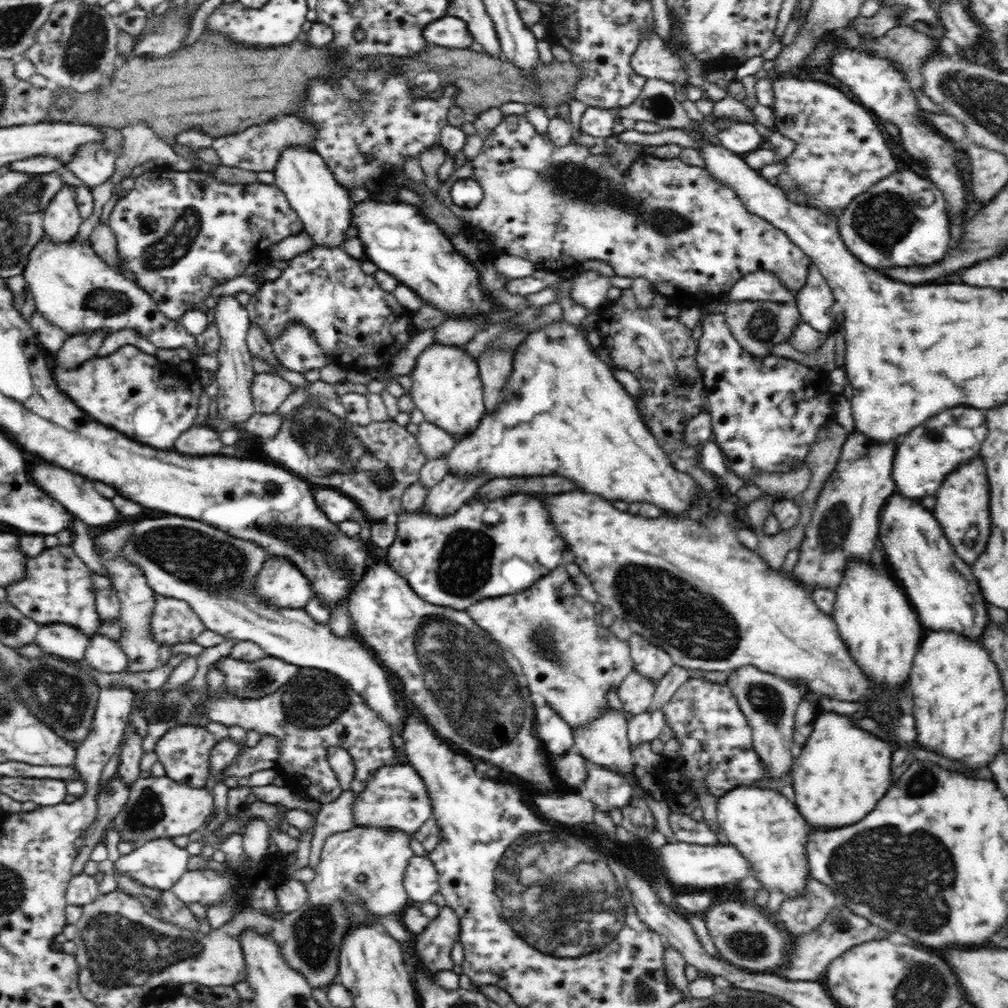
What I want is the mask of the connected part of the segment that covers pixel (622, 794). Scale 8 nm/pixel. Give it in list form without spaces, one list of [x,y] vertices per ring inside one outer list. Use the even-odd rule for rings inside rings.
[[[593,762],[588,763],[587,779],[581,790],[602,812],[622,808],[634,797],[644,797],[640,785],[631,786],[624,776]]]

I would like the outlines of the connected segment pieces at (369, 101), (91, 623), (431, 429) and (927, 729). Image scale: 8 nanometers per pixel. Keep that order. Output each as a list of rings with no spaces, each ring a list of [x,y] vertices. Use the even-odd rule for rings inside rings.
[[[348,76],[342,82],[342,86],[338,84],[331,84],[328,82],[316,81],[312,82],[310,92],[308,93],[308,102],[299,110],[296,110],[292,115],[298,115],[300,119],[306,117],[310,119],[310,123],[316,127],[317,138],[310,144],[309,150],[318,152],[327,162],[327,166],[331,168],[331,172],[338,180],[340,184],[346,187],[348,190],[356,187],[364,187],[365,183],[369,182],[369,179],[380,179],[385,180],[385,170],[383,165],[400,165],[404,168],[404,160],[406,158],[420,158],[422,152],[430,150],[432,146],[440,146],[440,132],[448,124],[448,111],[451,106],[453,106],[452,97],[458,93],[458,88],[456,86],[448,86],[444,89],[444,94],[440,98],[416,98],[412,93],[410,88],[408,88],[408,81],[403,78],[385,78],[382,81],[380,76]]]
[[[70,545],[55,546],[27,561],[27,576],[22,582],[7,586],[7,600],[24,616],[40,626],[54,622],[76,626],[89,638],[96,636],[98,619],[95,607],[95,586],[91,571]]]
[[[422,422],[418,428],[416,441],[420,445],[420,451],[426,455],[426,458],[446,457],[455,445],[454,437],[448,431],[431,424]]]
[[[942,628],[942,632],[926,632],[913,659],[908,682],[914,696],[915,708],[911,715],[916,725],[916,741],[920,748],[930,750],[954,761],[962,761],[968,767],[986,765],[1000,750],[1007,694],[996,665],[979,640],[972,640],[963,632]]]

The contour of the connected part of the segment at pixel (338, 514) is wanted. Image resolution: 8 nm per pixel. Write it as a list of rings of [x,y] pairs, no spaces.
[[[322,488],[322,490],[314,490],[313,495],[320,510],[325,512],[327,517],[334,523],[345,520],[354,521],[355,514],[358,516],[358,520],[366,519],[355,502],[341,492]]]

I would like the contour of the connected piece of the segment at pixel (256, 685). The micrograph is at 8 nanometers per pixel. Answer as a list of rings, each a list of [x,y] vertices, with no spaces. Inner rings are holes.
[[[228,656],[212,666],[223,671],[227,690],[240,699],[257,699],[258,696],[273,694],[286,686],[301,670],[294,664],[271,657],[243,662]]]

